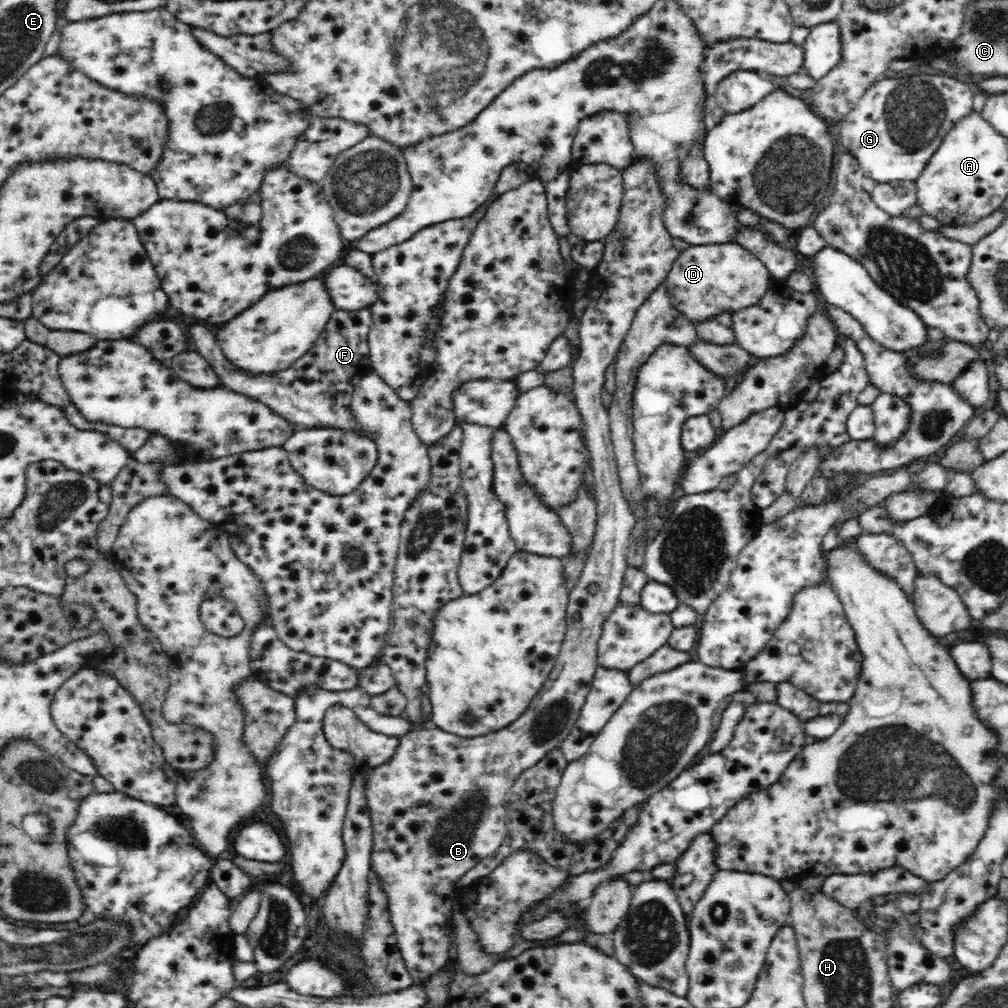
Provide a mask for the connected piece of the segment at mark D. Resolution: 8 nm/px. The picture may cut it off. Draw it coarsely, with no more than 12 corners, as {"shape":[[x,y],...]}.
{"shape":[[739,244],[690,245],[664,283],[698,326],[757,305],[766,265]]}

